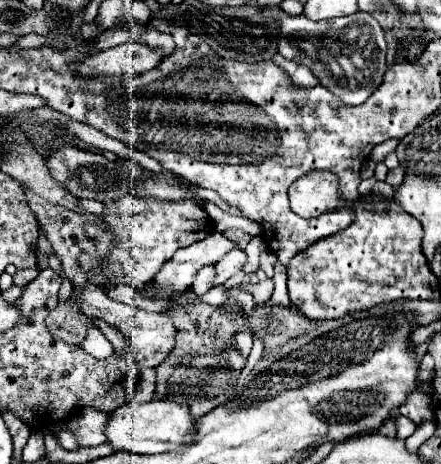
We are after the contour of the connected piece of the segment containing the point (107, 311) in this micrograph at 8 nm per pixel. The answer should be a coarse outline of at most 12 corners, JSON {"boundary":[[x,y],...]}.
{"boundary":[[85,286],[85,314],[123,332],[137,372],[155,368],[175,344],[165,314],[115,302]]}

